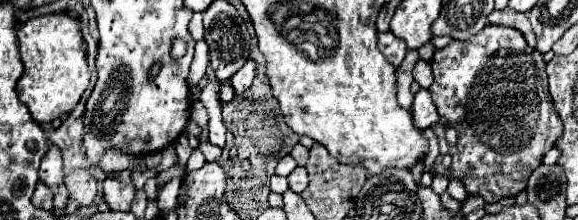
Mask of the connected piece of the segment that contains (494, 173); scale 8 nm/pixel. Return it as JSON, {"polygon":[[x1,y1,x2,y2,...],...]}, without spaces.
{"polygon":[[488,24,476,36,472,36,470,40,464,40,464,42,462,40,452,40,446,48,436,50,430,64,432,64,432,72,434,72,434,84,428,88,430,94,432,94,432,100,434,100,440,116,446,118,444,122,450,124,458,132,458,142,452,146,452,144,446,142,446,136,444,136,444,130,446,128,432,126,434,128,434,134,438,138,438,144,440,144,440,156,434,162,434,172,440,174,440,176,446,176,448,180,460,180,464,184,464,188,466,188,468,194,478,194,486,202,498,202,504,196,516,196,518,192,522,192,526,188,526,182,528,182,532,170,536,170,536,166,542,164,544,154,556,144,556,138,560,138,560,134,562,134,562,122,560,120,556,120,556,128,552,128,552,124,550,124,550,116,554,114,554,106,552,106,550,92,548,92,548,82,546,82,546,72,544,72,546,64,542,60,542,54,538,50,528,50,528,44,526,44,522,32,518,32,514,28,506,28,506,26]]}

